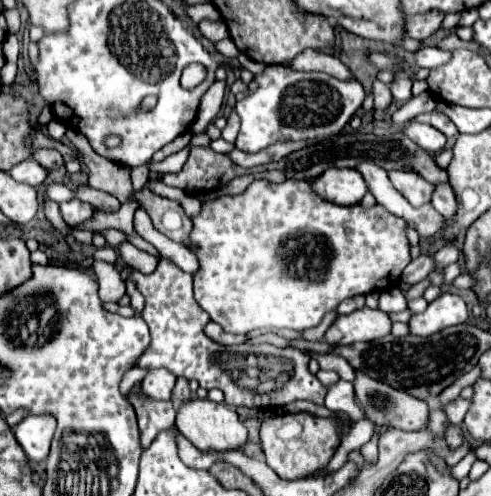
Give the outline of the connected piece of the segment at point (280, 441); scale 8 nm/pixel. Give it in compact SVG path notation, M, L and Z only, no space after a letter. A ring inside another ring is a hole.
M288 413L264 419L260 427L260 445L268 467L272 467L282 479L298 479L316 473L320 467L328 465L336 447L340 445L340 433L338 433L340 425L344 425L346 429L348 417L320 419L308 413Z

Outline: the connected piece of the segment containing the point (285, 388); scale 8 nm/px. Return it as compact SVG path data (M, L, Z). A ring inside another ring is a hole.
M162 257L158 263L158 269L152 275L142 275L138 271L132 273L136 281L138 291L146 297L146 305L142 309L142 319L150 327L152 343L144 351L144 355L138 359L138 367L146 369L168 369L176 377L196 379L200 387L204 389L222 389L226 395L226 403L230 407L254 407L254 409L272 409L272 407L284 407L288 403L306 399L316 405L324 405L326 387L308 371L310 357L298 349L286 347L274 347L270 343L262 345L220 345L204 335L204 327L210 321L206 311L202 307L198 309L196 299L192 295L192 275L184 273L180 267L176 267L170 259ZM248 357L256 357L258 371L248 371ZM260 373L258 379L254 379L254 387L248 387L244 379L248 381L248 375Z

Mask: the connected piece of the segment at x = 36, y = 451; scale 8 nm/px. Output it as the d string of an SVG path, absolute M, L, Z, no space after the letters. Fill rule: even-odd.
M28 415L14 427L14 435L30 461L40 463L46 459L54 427L56 423L50 415Z

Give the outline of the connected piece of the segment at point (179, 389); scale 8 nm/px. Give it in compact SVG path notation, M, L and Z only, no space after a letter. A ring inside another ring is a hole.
M178 379L178 381L176 381L174 391L172 391L172 397L174 397L174 399L186 399L186 397L192 397L192 391L190 391L186 379Z

